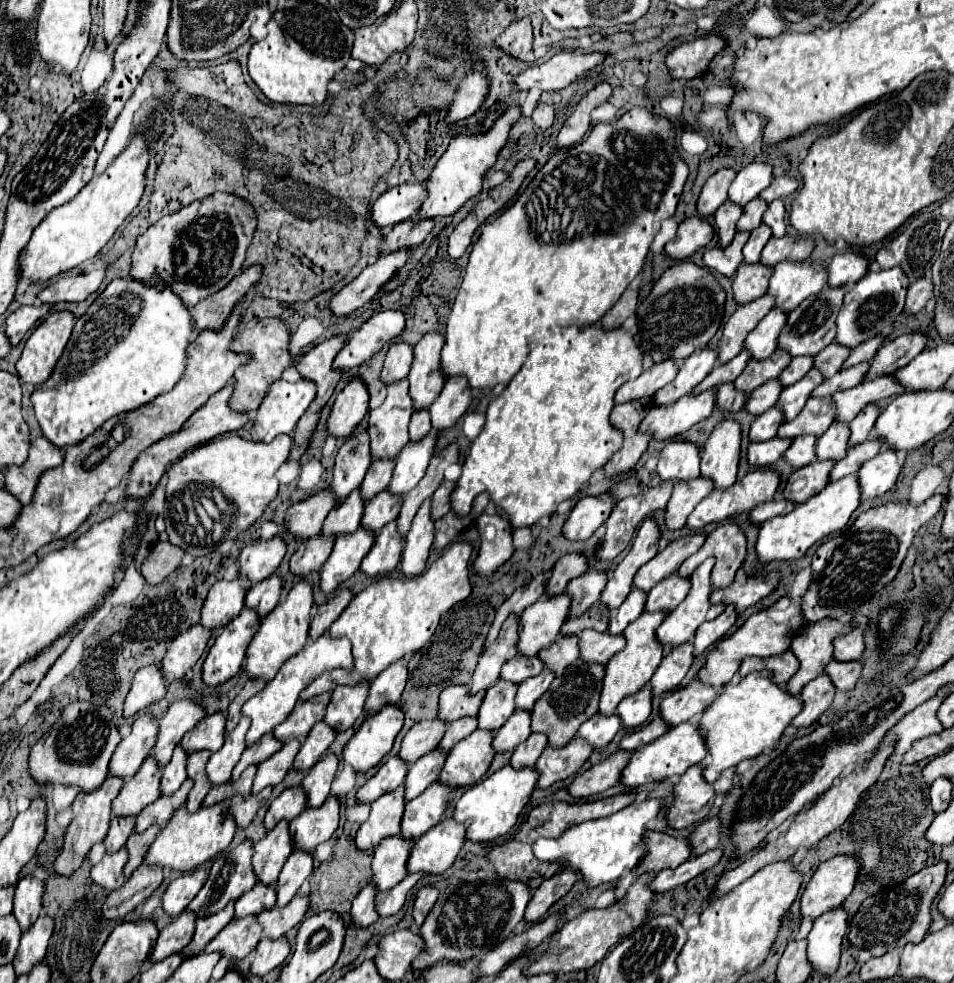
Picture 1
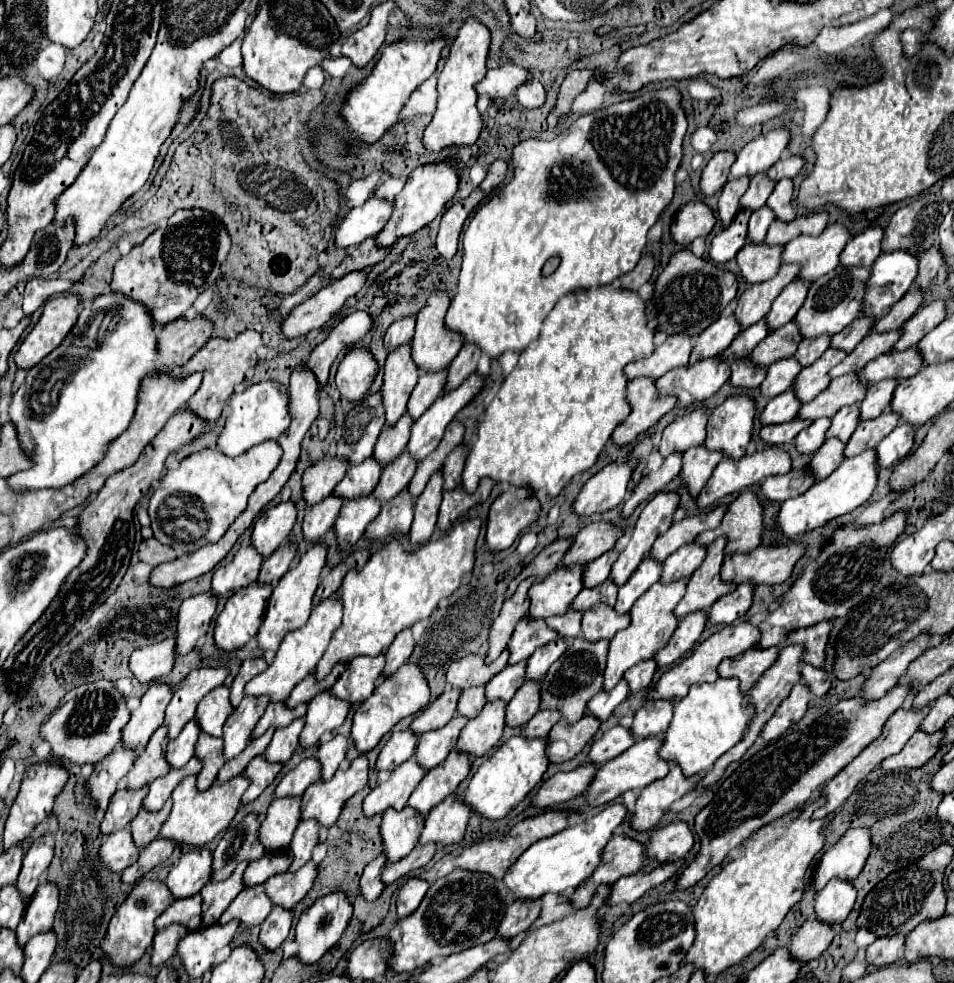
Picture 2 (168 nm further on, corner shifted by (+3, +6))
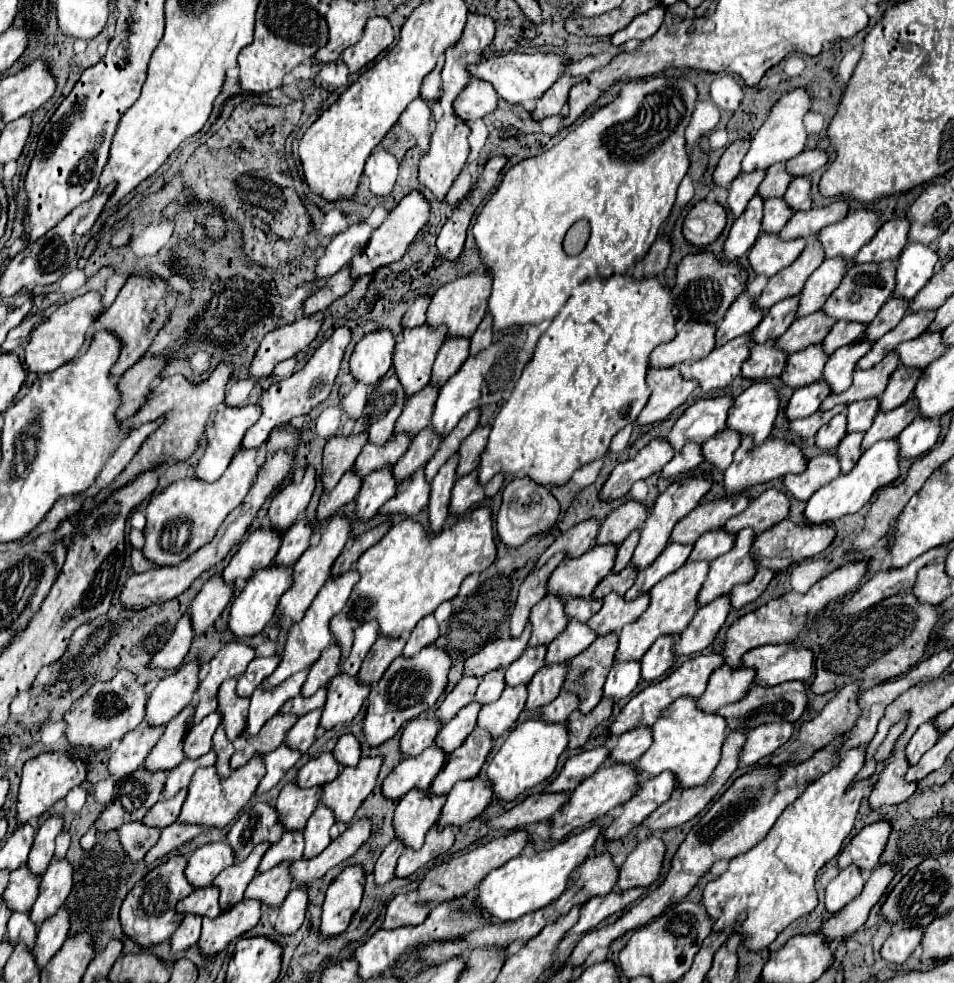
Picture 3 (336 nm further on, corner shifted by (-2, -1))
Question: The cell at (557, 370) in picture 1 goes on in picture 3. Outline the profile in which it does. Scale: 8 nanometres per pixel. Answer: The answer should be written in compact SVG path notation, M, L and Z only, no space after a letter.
M633 268L627 274L613 274L609 270L575 286L559 316L541 334L533 358L523 368L509 400L501 406L491 426L489 442L477 470L479 484L487 484L497 472L513 476L523 472L543 486L563 486L571 480L575 470L605 458L611 438L621 428L635 422L651 394L645 384L647 358L653 348L673 340L677 332L675 314L671 310L671 290L661 286L657 278L633 280L631 272Z

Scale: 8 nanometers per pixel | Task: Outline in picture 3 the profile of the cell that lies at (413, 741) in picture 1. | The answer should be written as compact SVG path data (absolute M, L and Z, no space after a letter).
M463 676L459 680L459 684L445 696L445 700L441 702L441 706L435 710L435 718L441 720L443 724L449 722L453 716L457 716L457 712L461 708L465 708L467 704L473 702L475 690L479 686L479 680L473 676Z

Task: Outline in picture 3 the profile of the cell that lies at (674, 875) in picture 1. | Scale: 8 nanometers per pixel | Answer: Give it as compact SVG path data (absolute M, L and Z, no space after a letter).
M631 888L629 892L611 892L605 896L595 896L593 900L589 900L583 910L581 910L581 918L579 922L567 932L569 934L583 934L589 932L591 928L595 928L601 920L609 918L615 912L625 910L627 906L631 906L633 902L637 902L643 894L647 894L649 888Z

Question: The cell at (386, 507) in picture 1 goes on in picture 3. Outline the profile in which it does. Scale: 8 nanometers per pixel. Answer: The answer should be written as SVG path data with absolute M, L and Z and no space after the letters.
M425 428L425 432L419 432L419 436L413 438L409 450L393 466L393 478L399 482L399 480L409 478L415 470L425 468L427 462L437 452L439 444L441 444L441 440L439 440L439 436L431 428Z

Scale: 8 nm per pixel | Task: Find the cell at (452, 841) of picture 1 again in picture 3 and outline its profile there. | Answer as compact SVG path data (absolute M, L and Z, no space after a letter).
M483 776L457 782L447 794L447 802L437 820L437 830L441 832L441 828L461 828L463 824L475 820L491 802L491 798L491 786Z

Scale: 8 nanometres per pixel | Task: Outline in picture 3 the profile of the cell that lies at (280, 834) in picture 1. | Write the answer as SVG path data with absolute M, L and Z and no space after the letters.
M293 782L287 784L279 798L277 798L277 812L279 812L279 824L283 832L297 832L303 830L311 814L315 812L321 796L321 786L313 788L297 788Z

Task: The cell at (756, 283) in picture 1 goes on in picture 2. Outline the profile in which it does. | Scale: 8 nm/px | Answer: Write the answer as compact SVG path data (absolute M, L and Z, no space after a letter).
M746 243L738 255L736 261L740 265L740 273L746 283L762 283L778 273L780 269L780 257L782 257L780 245L768 245L768 243Z

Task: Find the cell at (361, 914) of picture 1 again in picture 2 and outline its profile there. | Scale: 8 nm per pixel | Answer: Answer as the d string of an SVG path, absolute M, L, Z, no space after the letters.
M378 855L376 859L372 859L366 865L364 875L360 879L360 891L362 891L362 895L364 895L366 901L374 901L382 893L384 883L380 879L380 873L382 873L382 867L384 865L386 865L386 855Z

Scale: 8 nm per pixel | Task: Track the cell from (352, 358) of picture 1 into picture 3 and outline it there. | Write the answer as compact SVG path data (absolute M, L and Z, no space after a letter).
M341 326L333 332L333 336L315 350L315 354L311 356L311 360L301 368L297 370L293 376L281 380L281 382L275 382L261 398L261 406L263 406L263 414L259 418L259 422L249 428L249 432L245 434L243 438L243 448L257 448L259 444L263 444L269 436L269 432L277 426L283 426L287 422L291 422L295 416L301 416L301 414L309 414L317 404L321 404L329 392L333 390L333 384L335 384L335 376L339 372L339 364L343 360L343 354L345 354L345 348L347 344L351 342L351 330Z

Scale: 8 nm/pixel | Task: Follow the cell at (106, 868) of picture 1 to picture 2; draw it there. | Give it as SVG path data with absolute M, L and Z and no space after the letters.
M130 829L114 831L106 837L104 845L100 847L100 859L112 869L112 871L124 871L130 867L140 855L140 849L136 847Z

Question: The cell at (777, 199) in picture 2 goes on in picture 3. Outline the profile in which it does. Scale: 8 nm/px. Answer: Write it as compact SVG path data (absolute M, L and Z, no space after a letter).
M805 176L793 178L787 192L785 192L785 196L783 196L783 200L789 202L789 206L795 212L807 212L811 208L809 188L811 188L811 178L805 178Z

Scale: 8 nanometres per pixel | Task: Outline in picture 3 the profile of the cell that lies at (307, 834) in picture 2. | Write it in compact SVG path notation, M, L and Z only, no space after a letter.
M323 804L317 806L317 810L313 812L313 816L309 818L303 836L305 836L305 852L303 858L311 860L313 856L319 856L331 842L329 838L329 828L335 824L333 812L329 808L325 808Z

